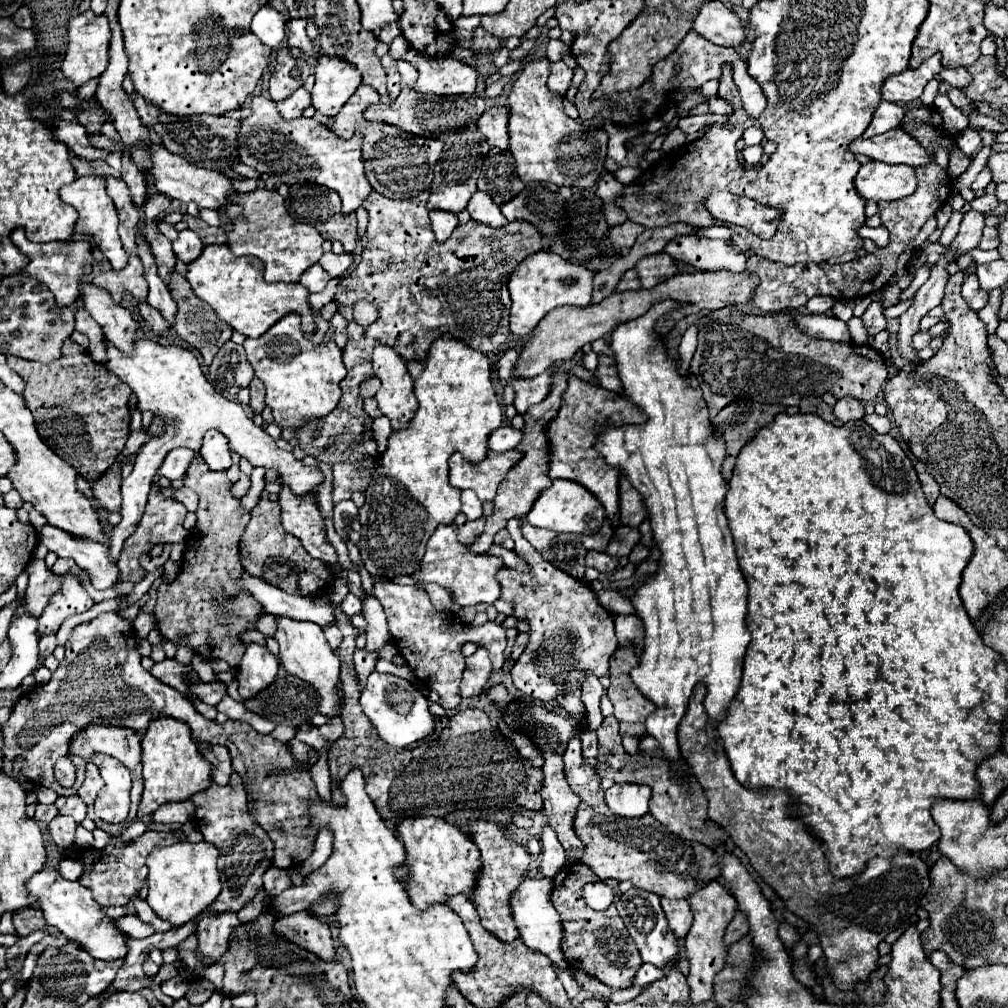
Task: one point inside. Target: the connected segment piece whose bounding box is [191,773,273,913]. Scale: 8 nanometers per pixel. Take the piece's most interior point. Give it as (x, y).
(246, 851)

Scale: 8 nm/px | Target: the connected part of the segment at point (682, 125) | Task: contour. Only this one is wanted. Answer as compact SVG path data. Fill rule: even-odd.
M693 115L693 117L685 117L679 119L679 129L685 133L697 133L701 127L705 125L725 125L727 127L727 117L725 115Z

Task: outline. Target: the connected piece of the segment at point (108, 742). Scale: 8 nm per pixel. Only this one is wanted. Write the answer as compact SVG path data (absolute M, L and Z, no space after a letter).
M91 725L73 737L69 751L71 755L81 755L85 761L91 761L93 753L107 753L125 767L131 767L129 771L141 767L141 735L125 727Z

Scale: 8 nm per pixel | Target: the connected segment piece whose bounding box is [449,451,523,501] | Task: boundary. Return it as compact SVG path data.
M489 451L485 461L469 463L455 453L449 459L449 481L457 489L473 489L481 501L493 501L505 473L509 473L509 469L513 469L521 457L521 451Z

